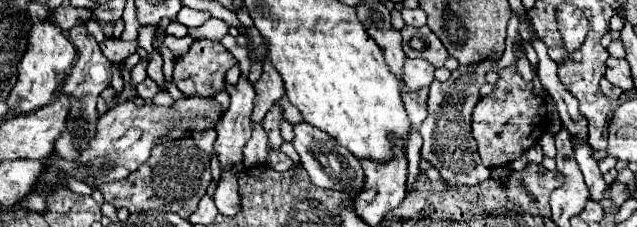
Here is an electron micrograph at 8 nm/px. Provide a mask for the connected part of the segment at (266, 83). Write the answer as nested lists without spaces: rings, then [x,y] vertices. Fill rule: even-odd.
[[[269,60],[263,62],[263,74],[255,82],[255,92],[257,92],[257,96],[253,100],[255,108],[253,108],[253,114],[251,114],[251,122],[259,124],[265,118],[265,114],[271,110],[271,106],[279,98],[283,98],[283,80],[273,70],[273,66],[271,66]]]

